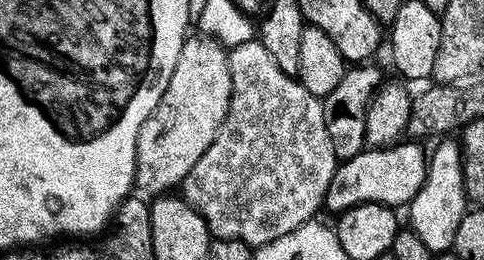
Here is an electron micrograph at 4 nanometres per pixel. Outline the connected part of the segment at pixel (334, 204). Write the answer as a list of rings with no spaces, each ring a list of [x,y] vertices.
[[[397,142],[391,147],[369,147],[367,150],[359,152],[354,158],[337,163],[334,178],[324,195],[323,207],[329,208],[333,214],[339,214],[345,212],[347,208],[352,208],[355,204],[386,204],[389,206],[400,204],[400,206],[407,206],[414,198],[414,194],[418,194],[418,190],[422,190],[422,182],[428,173],[428,156],[416,145],[419,143],[404,143]]]

